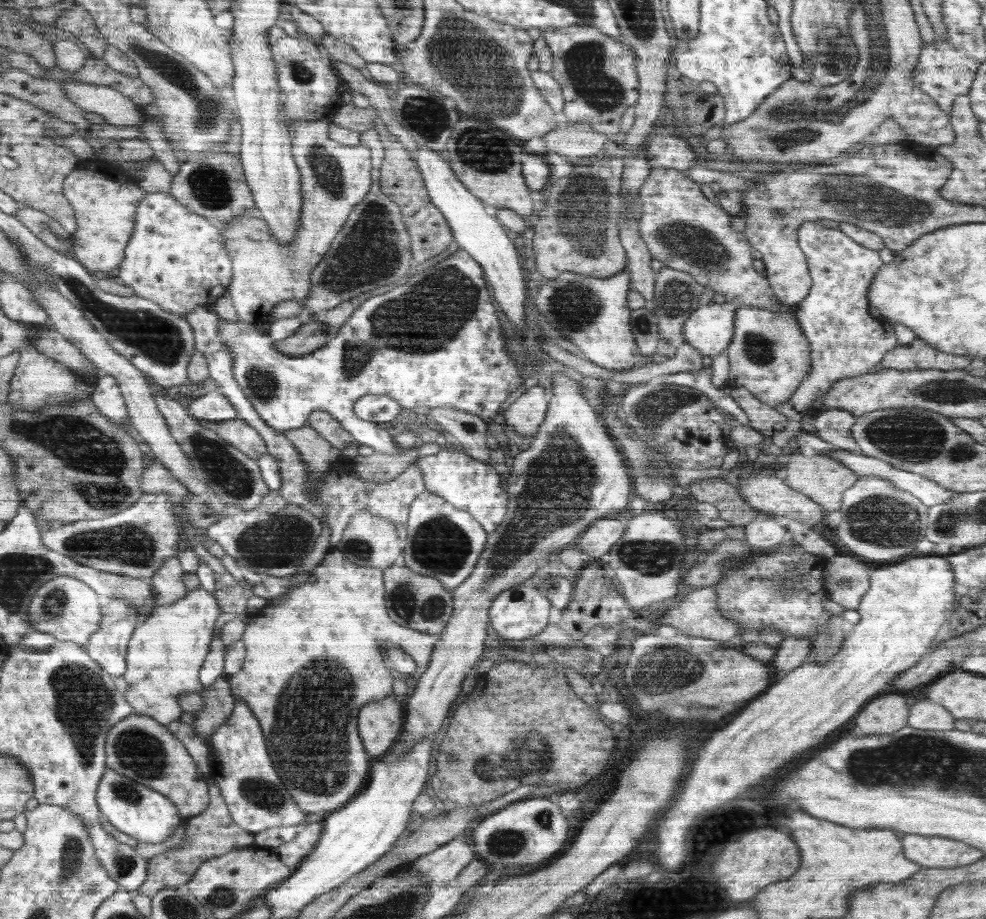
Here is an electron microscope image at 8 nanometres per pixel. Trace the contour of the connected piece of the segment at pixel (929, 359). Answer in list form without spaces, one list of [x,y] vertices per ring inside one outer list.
[[[920,337],[907,345],[898,345],[886,352],[881,362],[883,368],[896,370],[960,370],[969,367],[969,356],[942,352]]]

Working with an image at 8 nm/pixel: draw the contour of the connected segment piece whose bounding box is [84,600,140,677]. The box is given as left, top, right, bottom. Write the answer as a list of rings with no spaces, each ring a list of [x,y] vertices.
[[[122,600],[102,602],[102,618],[98,630],[85,644],[90,656],[112,677],[123,676],[128,670],[129,640],[137,630],[140,620],[132,604]]]

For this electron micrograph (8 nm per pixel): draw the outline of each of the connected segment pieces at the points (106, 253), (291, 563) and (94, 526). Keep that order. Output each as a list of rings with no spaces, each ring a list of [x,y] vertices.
[[[92,166],[92,168],[80,168],[72,172],[66,179],[64,193],[76,213],[77,230],[72,233],[74,240],[72,251],[79,262],[85,265],[90,272],[108,273],[120,268],[122,259],[125,258],[126,247],[135,230],[135,222],[137,222],[135,212],[139,200],[145,197],[146,191],[136,186],[135,181],[134,184],[121,184],[110,172],[98,172],[96,166]]]
[[[288,504],[276,514],[264,514],[251,509],[235,516],[220,518],[205,530],[209,540],[216,541],[216,550],[235,558],[237,564],[255,573],[285,577],[298,574],[302,560],[314,549],[322,532],[321,522],[304,508]]]
[[[168,493],[142,494],[136,505],[118,515],[68,523],[42,532],[42,544],[98,570],[148,578],[162,566],[163,560],[177,555],[177,546],[182,542],[182,524],[172,511],[174,503]]]

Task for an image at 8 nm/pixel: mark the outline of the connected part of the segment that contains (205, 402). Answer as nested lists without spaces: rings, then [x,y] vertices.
[[[219,389],[192,399],[187,410],[197,420],[216,422],[238,419],[237,409],[234,408],[232,401],[224,396]]]

